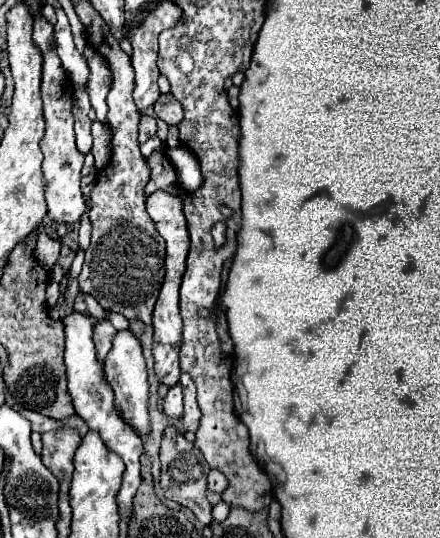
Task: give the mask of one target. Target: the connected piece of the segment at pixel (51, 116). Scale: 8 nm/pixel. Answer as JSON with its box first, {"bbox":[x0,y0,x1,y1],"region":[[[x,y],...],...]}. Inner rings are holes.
{"bbox":[33,17,85,225],"region":[[[35,17],[35,27],[33,27],[33,41],[37,47],[43,51],[43,83],[41,83],[41,97],[43,97],[43,111],[45,111],[45,121],[47,129],[41,139],[41,151],[45,155],[43,159],[43,177],[47,179],[47,207],[49,207],[49,217],[55,223],[65,223],[73,225],[81,219],[85,211],[85,201],[81,195],[81,169],[83,169],[83,159],[85,155],[79,153],[75,147],[75,131],[73,131],[73,83],[61,69],[61,59],[57,57],[57,51],[51,47],[53,39],[53,25],[45,17]]]}

